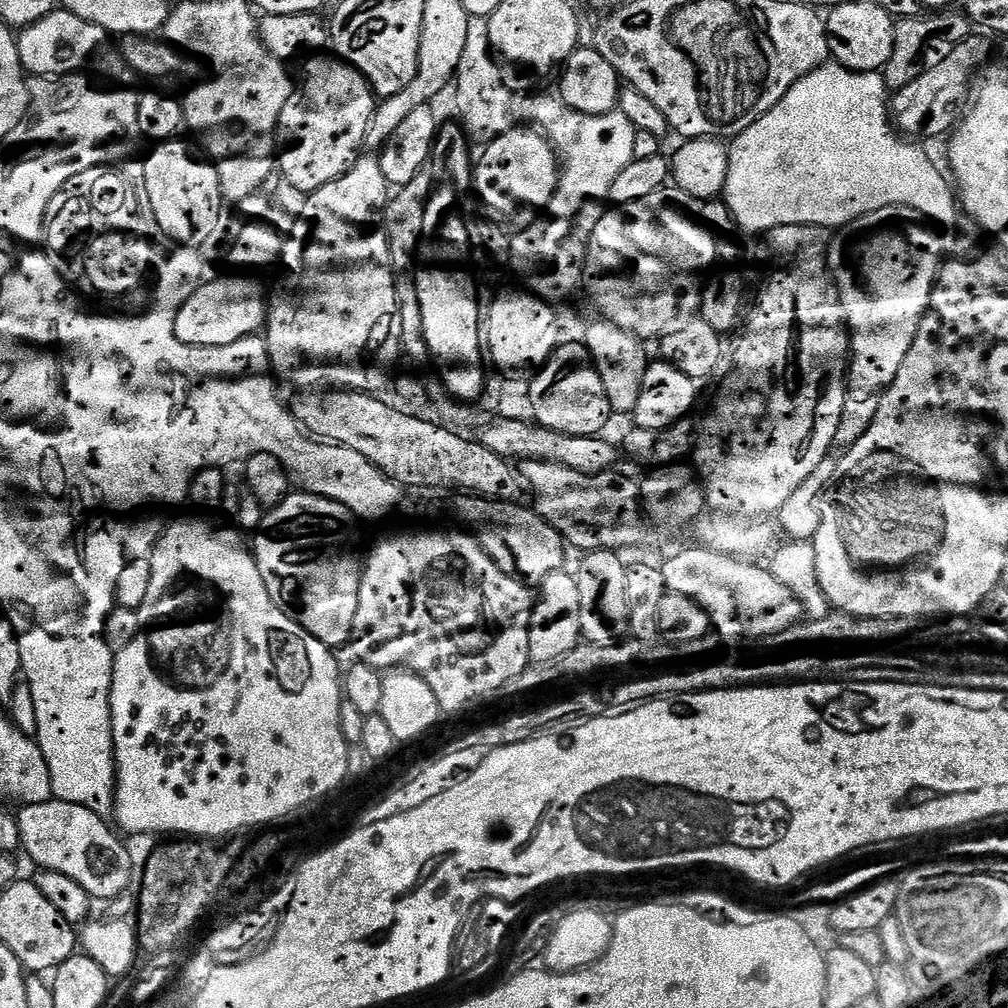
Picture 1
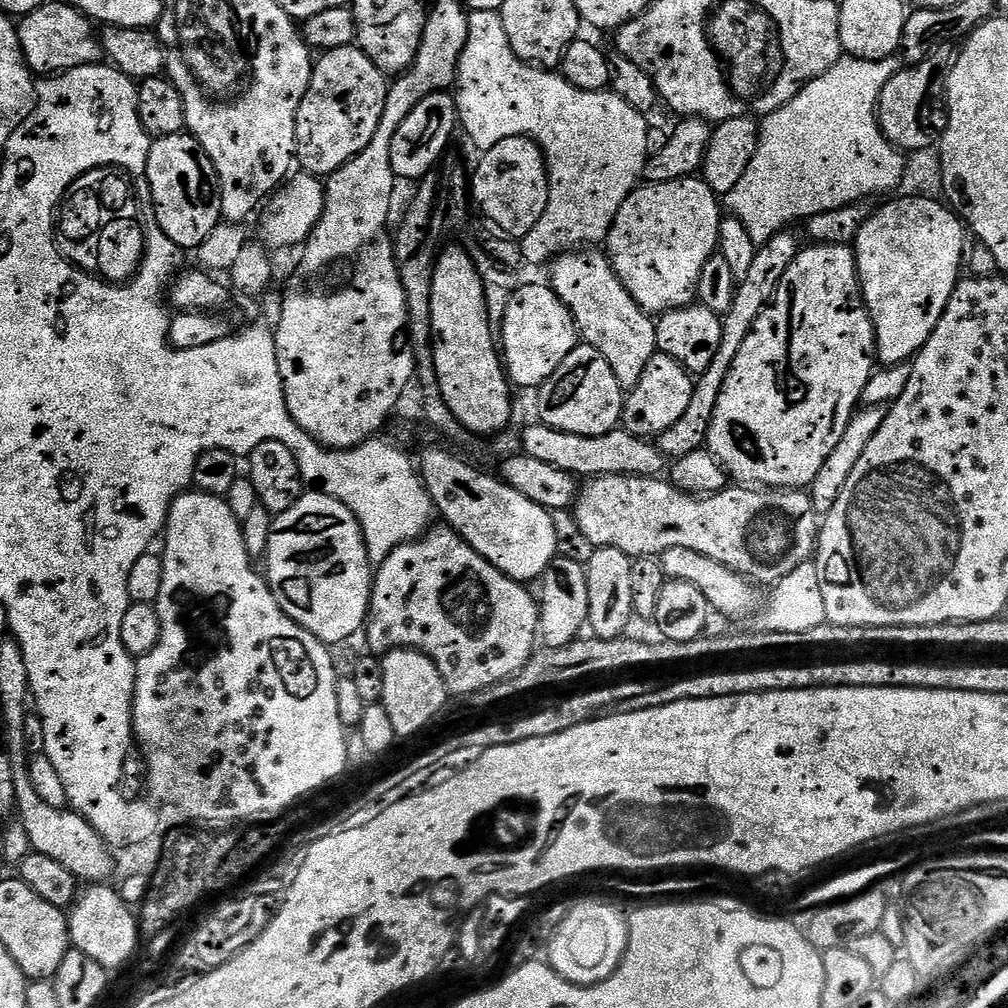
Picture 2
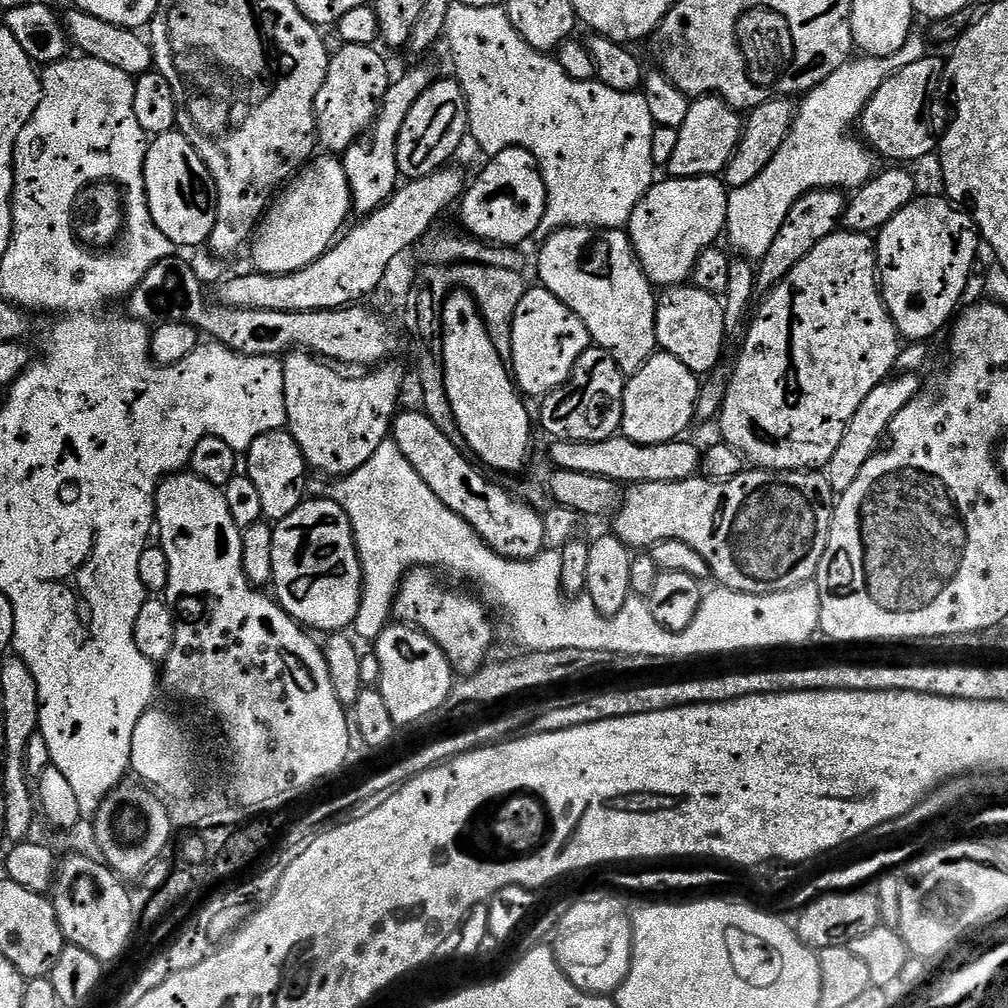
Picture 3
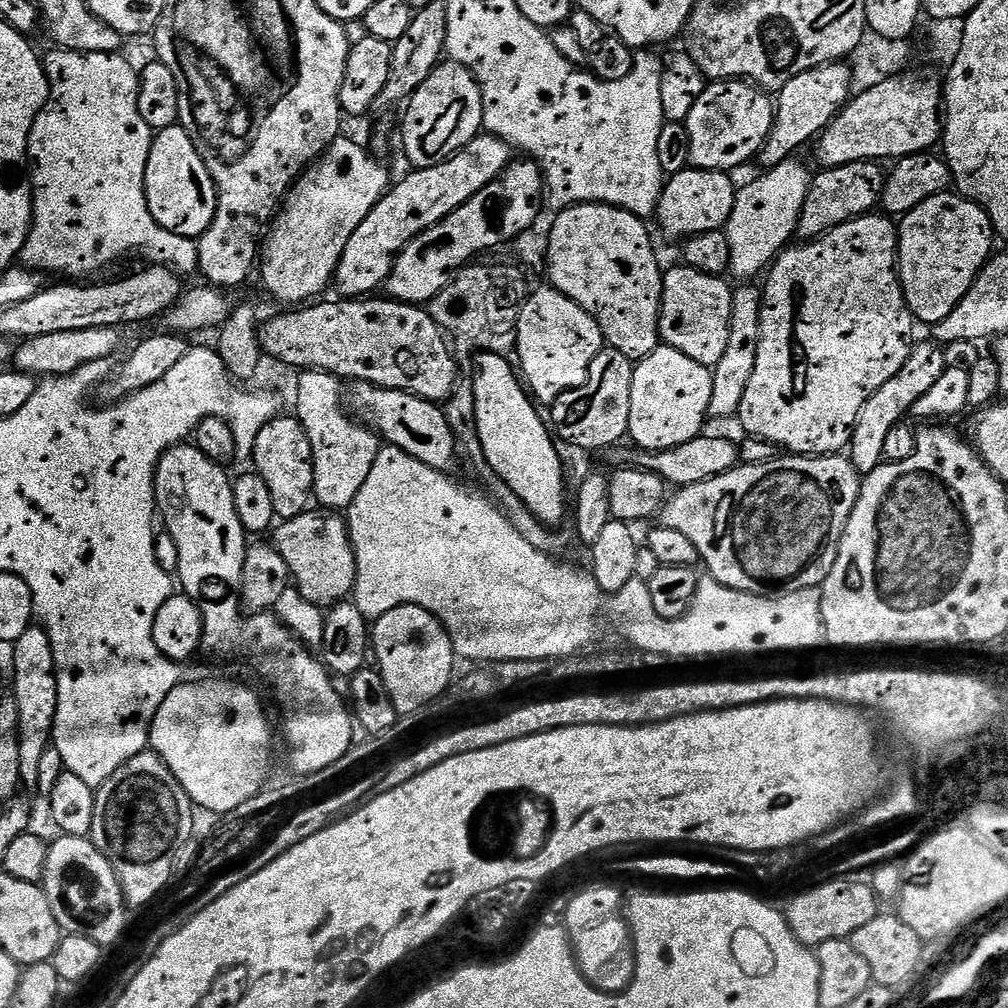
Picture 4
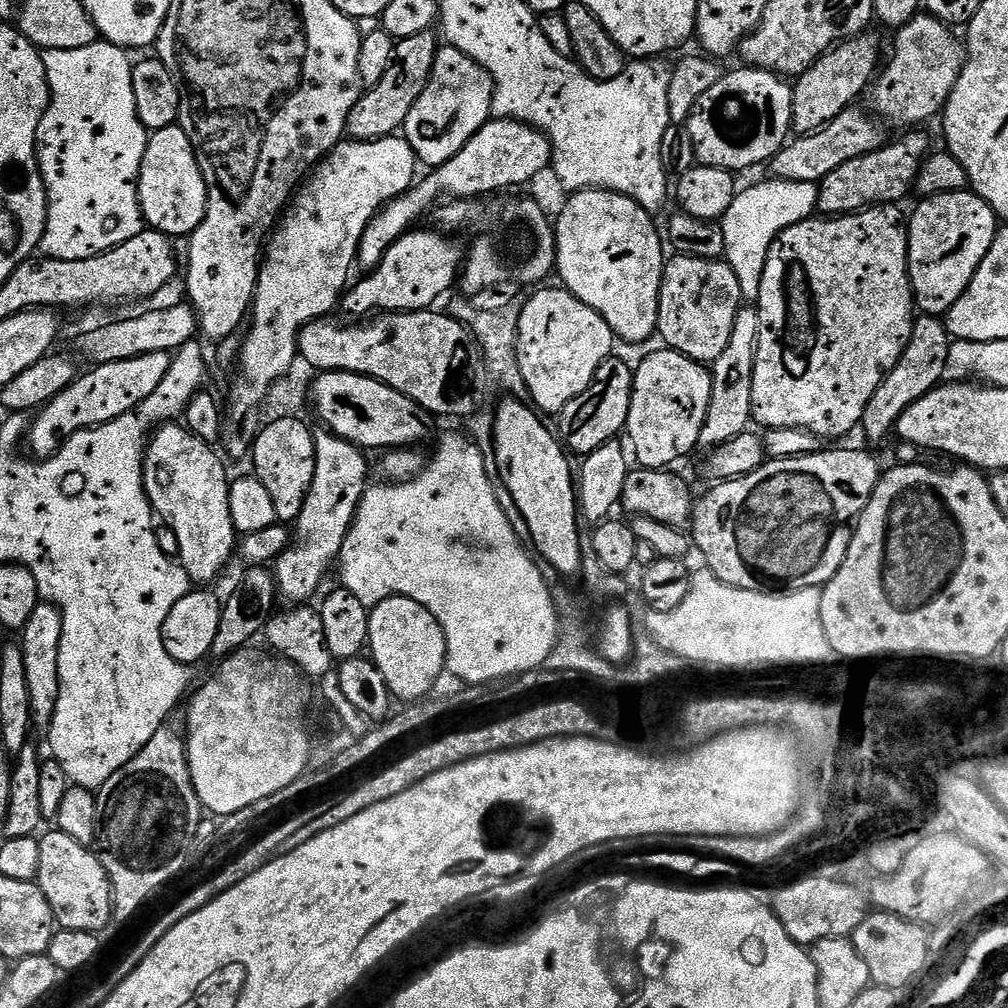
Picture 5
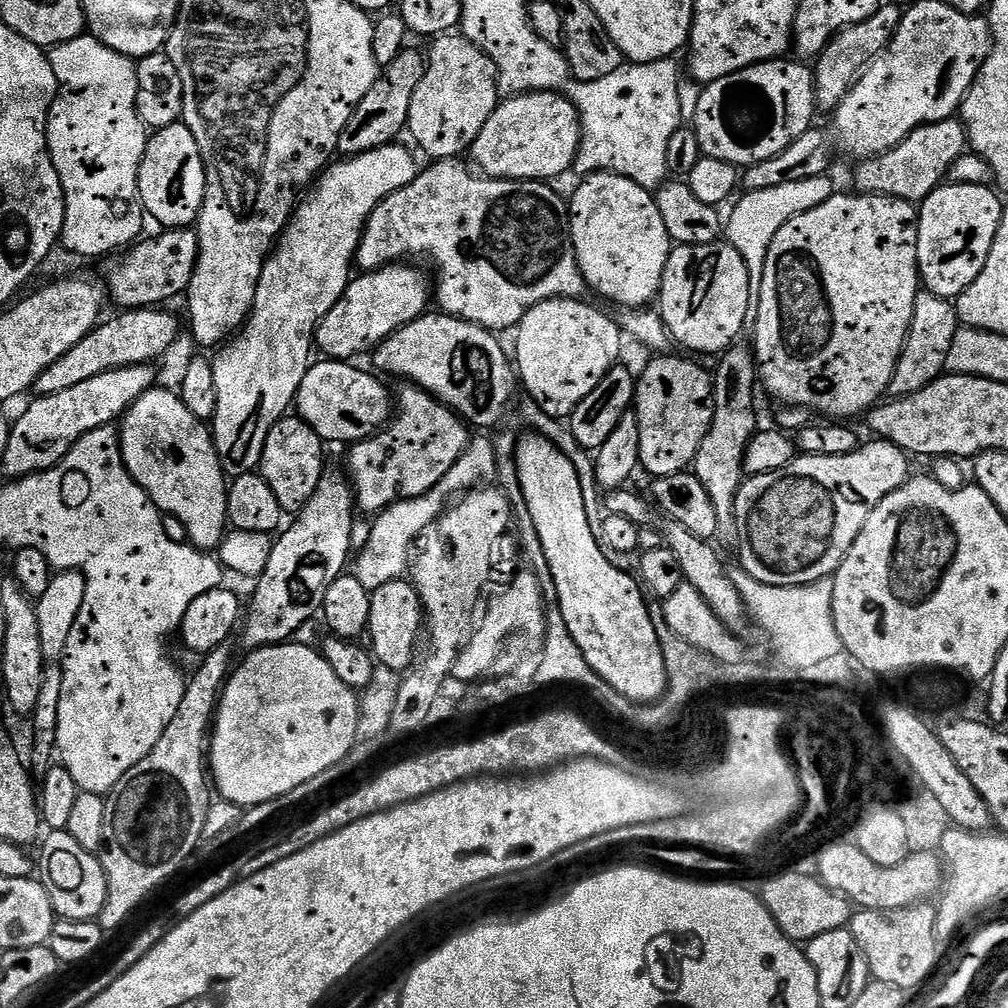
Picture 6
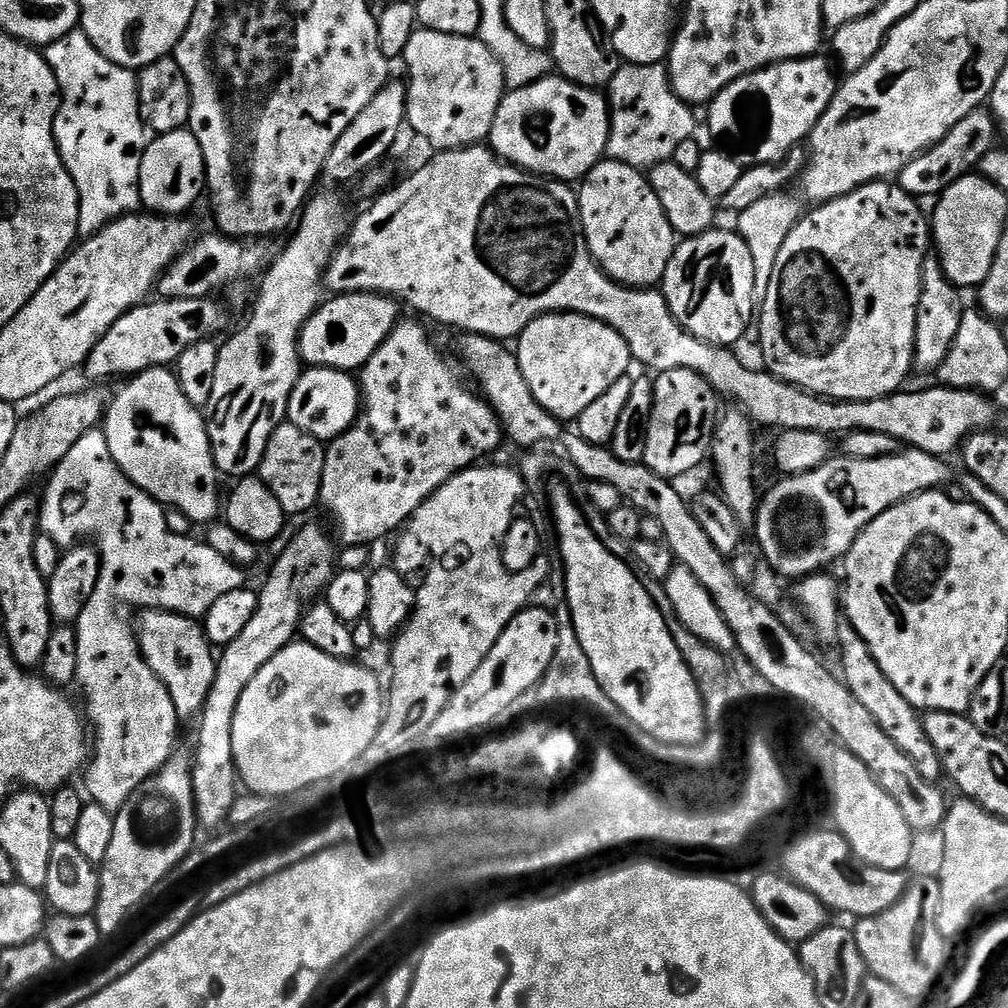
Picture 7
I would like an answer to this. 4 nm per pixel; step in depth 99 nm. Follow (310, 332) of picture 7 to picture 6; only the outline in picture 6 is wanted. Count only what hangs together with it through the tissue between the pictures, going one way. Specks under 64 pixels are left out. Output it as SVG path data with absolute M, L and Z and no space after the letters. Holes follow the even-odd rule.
M401 262L349 279L348 289L334 310L330 310L330 314L320 320L314 337L315 347L319 351L321 348L327 359L348 362L356 358L352 356L371 353L387 336L425 315L429 311L430 280L416 268L419 267Z

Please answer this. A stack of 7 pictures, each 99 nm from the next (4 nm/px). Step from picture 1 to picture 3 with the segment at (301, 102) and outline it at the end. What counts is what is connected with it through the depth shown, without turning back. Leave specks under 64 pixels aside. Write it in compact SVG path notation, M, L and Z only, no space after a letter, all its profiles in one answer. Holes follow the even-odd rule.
M347 44L331 53L328 73L322 90L316 95L316 130L321 149L332 154L343 154L371 129L380 115L380 103L390 83L388 64L375 52L373 45Z

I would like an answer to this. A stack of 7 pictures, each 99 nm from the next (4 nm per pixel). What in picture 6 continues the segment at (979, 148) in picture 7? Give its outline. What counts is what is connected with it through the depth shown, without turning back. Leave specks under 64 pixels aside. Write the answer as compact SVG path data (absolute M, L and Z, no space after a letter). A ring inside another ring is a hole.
M959 119L939 120L936 124L923 124L914 129L908 137L896 148L884 152L881 156L872 156L868 160L859 161L856 167L857 193L866 196L893 196L899 200L911 200L922 202L934 189L948 180L948 172L958 162L958 158L964 155L968 148L968 131L964 129Z

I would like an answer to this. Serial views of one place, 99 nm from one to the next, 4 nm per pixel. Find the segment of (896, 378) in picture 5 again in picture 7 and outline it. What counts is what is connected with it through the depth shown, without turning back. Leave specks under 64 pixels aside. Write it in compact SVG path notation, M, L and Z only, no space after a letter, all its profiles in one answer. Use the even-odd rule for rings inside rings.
M928 255L922 262L922 286L914 334L914 364L917 369L935 373L942 366L942 362L946 362L946 354L950 354L950 346L954 346L954 337L958 334L958 326L962 326L966 311L966 305L960 296L963 296L961 289L946 278L939 259L935 255Z

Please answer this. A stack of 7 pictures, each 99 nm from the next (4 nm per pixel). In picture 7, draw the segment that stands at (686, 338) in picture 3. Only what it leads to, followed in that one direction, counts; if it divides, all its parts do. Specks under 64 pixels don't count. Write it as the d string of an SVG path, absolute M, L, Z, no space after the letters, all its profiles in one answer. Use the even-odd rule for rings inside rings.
M714 226L708 232L681 239L679 243L677 243L674 254L670 258L670 266L666 266L666 274L662 281L662 291L666 302L670 306L670 310L674 314L674 318L690 335L698 337L699 340L704 340L707 344L736 346L736 343L747 334L748 327L750 327L751 324L753 327L754 313L757 311L754 306L754 258L750 254L750 249L747 248L746 242L740 237L739 231L732 230L732 232L727 232L726 229L720 227L721 226Z

